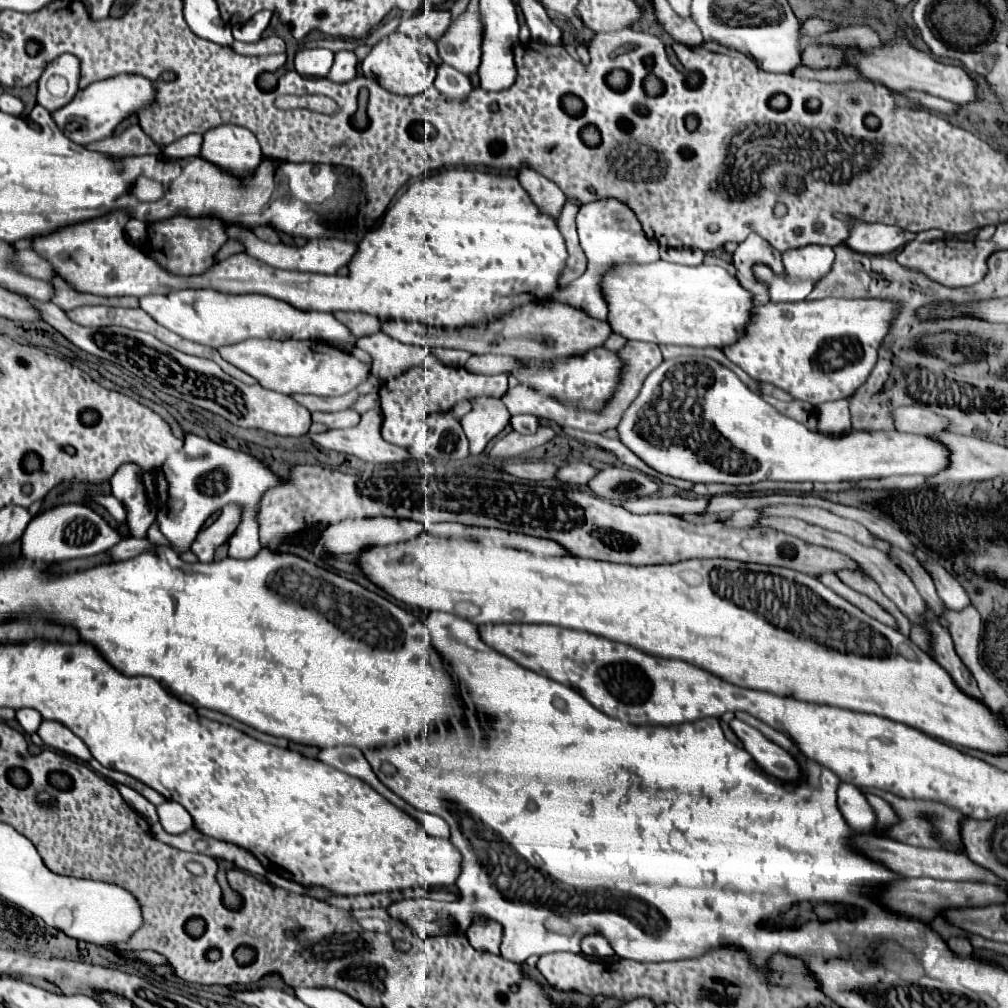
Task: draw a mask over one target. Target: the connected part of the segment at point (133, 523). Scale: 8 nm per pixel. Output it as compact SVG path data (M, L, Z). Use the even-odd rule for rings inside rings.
M123 465L111 479L111 491L127 509L129 533L137 539L145 539L147 529L157 517L157 511L145 495L141 469L137 465Z

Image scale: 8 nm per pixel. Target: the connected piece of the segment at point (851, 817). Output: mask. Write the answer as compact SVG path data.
M841 783L837 789L837 805L845 821L857 833L869 833L875 823L875 811L869 807L865 795L847 783Z

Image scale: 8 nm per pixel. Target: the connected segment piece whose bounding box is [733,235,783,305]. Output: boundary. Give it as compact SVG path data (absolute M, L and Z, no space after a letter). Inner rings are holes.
M749 235L733 253L733 265L737 269L737 279L739 283L751 291L755 295L755 303L757 305L765 305L769 301L767 297L767 289L765 285L759 285L753 277L753 271L751 267L755 263L765 263L769 265L775 273L781 273L783 271L783 265L781 265L781 253L769 245L765 239L761 239L759 235Z

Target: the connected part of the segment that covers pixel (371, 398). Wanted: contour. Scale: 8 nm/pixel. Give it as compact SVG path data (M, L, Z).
M361 395L361 397L357 399L357 403L353 405L353 409L359 411L359 413L369 411L371 407L377 407L377 395Z

